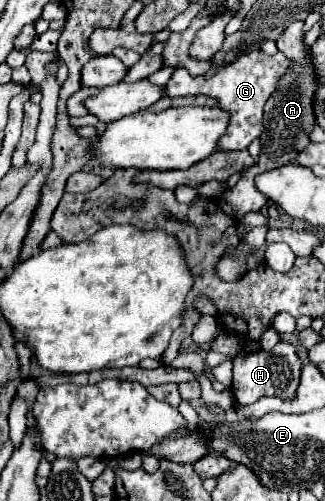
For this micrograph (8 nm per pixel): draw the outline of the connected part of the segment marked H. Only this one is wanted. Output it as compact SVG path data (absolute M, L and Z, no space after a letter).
M280 342L270 352L254 352L246 356L234 358L234 384L232 384L232 396L236 406L244 408L248 404L254 404L262 396L278 396L282 400L294 400L294 392L298 390L302 372L302 362L298 358L298 352L292 344Z

